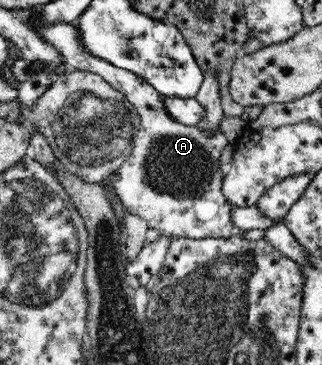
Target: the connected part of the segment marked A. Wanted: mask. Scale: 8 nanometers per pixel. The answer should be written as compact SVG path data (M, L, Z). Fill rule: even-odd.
M76 22L44 25L35 32L55 47L70 71L90 71L100 75L126 96L140 116L140 129L134 136L132 151L108 182L120 198L120 212L144 218L150 228L172 238L228 239L246 233L232 223L235 207L222 192L227 169L220 168L220 157L229 141L221 131L216 130L207 136L197 125L189 126L174 120L166 112L164 96L150 83L131 71L90 54L82 44Z

